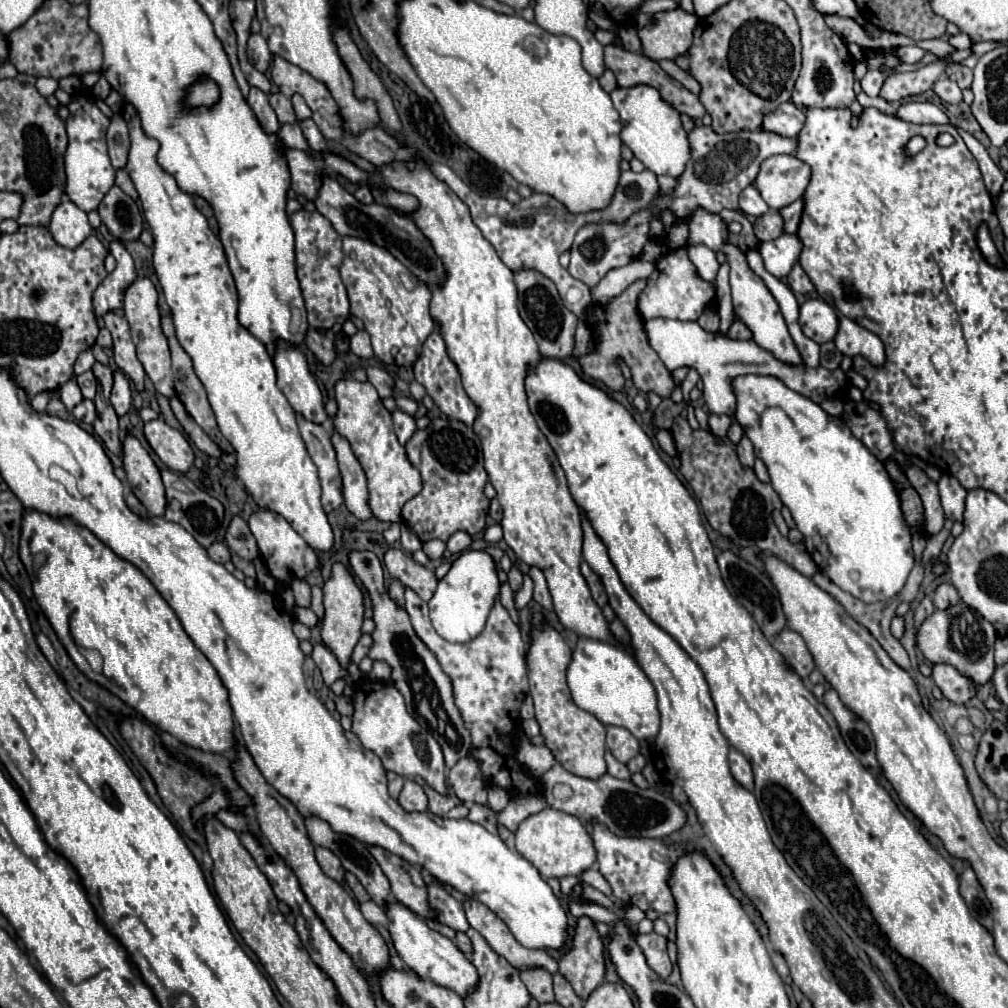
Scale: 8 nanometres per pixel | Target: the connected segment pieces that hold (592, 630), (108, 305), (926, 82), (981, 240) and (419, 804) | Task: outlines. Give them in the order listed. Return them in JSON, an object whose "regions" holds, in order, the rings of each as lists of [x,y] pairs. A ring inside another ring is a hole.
{"regions":[[[[394,162],[380,168],[380,174],[370,174],[372,186],[390,186],[398,192],[410,192],[420,200],[420,208],[412,214],[418,228],[424,232],[424,236],[432,242],[432,248],[436,254],[444,260],[448,278],[444,286],[432,286],[432,304],[430,314],[438,320],[440,334],[446,340],[448,354],[458,366],[462,374],[462,384],[470,400],[478,408],[478,418],[474,422],[474,432],[482,442],[482,454],[484,454],[484,468],[488,472],[488,480],[496,488],[498,500],[504,510],[502,528],[504,528],[504,540],[514,550],[514,554],[526,562],[528,566],[538,566],[548,582],[554,610],[560,618],[560,622],[574,630],[580,636],[592,638],[592,640],[604,640],[610,644],[616,644],[610,636],[608,622],[602,616],[602,610],[594,604],[588,584],[580,574],[580,560],[582,560],[582,526],[580,526],[580,508],[576,506],[574,498],[570,496],[570,490],[566,486],[564,470],[556,458],[556,452],[548,444],[546,436],[538,430],[536,420],[528,408],[528,396],[524,388],[524,380],[528,376],[528,368],[534,368],[540,362],[540,352],[534,342],[532,332],[524,324],[524,320],[518,314],[518,294],[514,284],[514,272],[502,264],[494,248],[490,248],[490,242],[478,232],[476,224],[470,218],[470,212],[454,192],[450,192],[448,184],[434,178],[428,166],[416,164],[414,172],[410,172],[402,162]]],[[[114,240],[110,244],[110,254],[116,258],[116,270],[112,274],[108,274],[94,292],[94,312],[96,312],[96,316],[104,316],[106,312],[122,308],[126,288],[138,278],[132,256],[122,246],[122,242]]],[[[942,62],[928,64],[916,72],[902,72],[902,74],[890,74],[882,86],[880,96],[888,102],[896,102],[908,96],[922,94],[932,88],[932,84],[942,76]]],[[[981,224],[978,228],[978,246],[982,248],[982,252],[984,252],[984,258],[989,264],[992,264],[993,266],[997,266],[999,268],[1004,267],[1004,263],[999,257],[998,251],[990,236],[986,224]]],[[[406,780],[398,802],[408,812],[424,812],[428,808],[428,798],[424,794],[424,788],[414,780]]]]}

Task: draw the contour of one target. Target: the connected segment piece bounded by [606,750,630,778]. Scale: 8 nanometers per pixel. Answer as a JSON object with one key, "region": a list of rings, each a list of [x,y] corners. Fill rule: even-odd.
{"region":[[[606,750],[606,766],[608,766],[608,772],[610,772],[612,776],[618,776],[618,778],[630,778],[628,768],[626,768],[624,764],[620,764],[620,762],[612,756],[610,750]]]}

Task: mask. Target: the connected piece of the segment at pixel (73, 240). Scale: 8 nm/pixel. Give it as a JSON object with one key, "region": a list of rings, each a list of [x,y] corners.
{"region":[[[64,196],[62,202],[58,204],[58,208],[52,214],[48,230],[60,246],[78,248],[90,236],[92,226],[88,224],[86,212],[80,210],[74,202],[70,202]]]}

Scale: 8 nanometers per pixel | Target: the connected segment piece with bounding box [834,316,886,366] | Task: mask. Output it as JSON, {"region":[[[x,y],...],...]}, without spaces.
{"region":[[[840,316],[840,328],[834,344],[844,356],[864,356],[872,366],[882,366],[886,362],[882,340],[844,316]]]}

